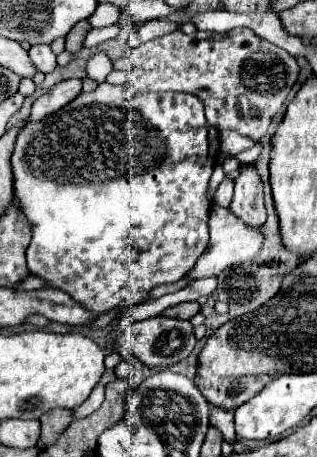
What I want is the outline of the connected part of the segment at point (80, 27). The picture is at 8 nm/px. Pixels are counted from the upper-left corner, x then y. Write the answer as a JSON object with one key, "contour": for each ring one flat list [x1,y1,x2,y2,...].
{"contour":[[83,20,75,28,71,28,71,32,65,38,65,50,69,54,77,54,83,48,83,40,85,40,85,36,87,36,89,30,91,30,91,24,87,20]]}

